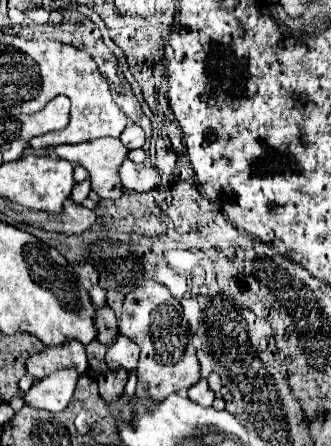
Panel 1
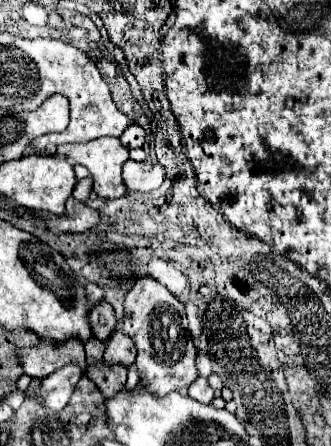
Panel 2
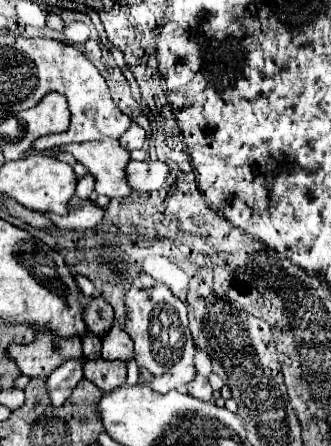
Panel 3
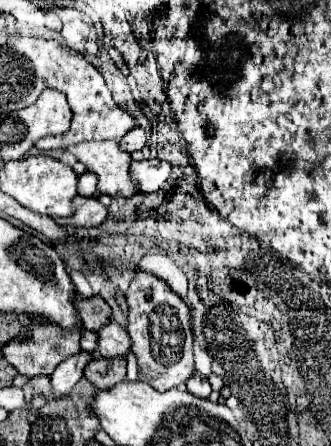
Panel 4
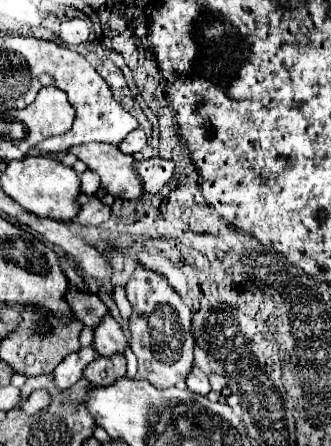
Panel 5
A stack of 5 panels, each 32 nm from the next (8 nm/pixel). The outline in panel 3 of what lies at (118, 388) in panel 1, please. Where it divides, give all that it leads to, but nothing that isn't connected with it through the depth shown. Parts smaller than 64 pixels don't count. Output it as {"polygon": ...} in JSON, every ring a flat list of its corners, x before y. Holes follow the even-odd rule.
{"polygon":[[88,360,84,364,84,376,94,382,102,392,110,392,126,382,126,362,124,360]]}

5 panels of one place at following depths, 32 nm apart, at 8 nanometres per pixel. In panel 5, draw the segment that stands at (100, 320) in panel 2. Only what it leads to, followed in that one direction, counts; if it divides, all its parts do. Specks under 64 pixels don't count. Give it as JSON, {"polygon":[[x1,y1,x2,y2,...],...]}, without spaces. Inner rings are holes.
{"polygon":[[74,286,68,290,68,306,72,308,72,314,80,322,84,322,86,326,90,326,90,328,96,328,96,324,100,322,100,318,108,312,106,304,96,294,80,292]]}

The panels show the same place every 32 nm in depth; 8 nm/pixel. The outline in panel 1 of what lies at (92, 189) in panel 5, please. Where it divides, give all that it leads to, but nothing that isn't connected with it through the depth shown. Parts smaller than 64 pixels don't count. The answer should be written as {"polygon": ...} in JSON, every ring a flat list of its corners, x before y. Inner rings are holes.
{"polygon":[[88,178,86,180,82,180,82,182,78,182,74,188,72,188,72,200,76,202,76,204,82,204,82,200,84,198,88,198,88,194,90,194,90,184,88,184]]}

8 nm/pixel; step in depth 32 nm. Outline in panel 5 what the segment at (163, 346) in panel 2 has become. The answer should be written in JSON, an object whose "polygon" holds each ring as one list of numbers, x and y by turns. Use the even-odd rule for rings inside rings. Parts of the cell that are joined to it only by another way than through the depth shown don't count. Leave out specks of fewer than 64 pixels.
{"polygon":[[140,264,134,268,126,292,132,304,130,348,138,358,138,378,148,380,156,388,170,388,186,378,194,366,194,340,190,334,192,312,166,276]]}

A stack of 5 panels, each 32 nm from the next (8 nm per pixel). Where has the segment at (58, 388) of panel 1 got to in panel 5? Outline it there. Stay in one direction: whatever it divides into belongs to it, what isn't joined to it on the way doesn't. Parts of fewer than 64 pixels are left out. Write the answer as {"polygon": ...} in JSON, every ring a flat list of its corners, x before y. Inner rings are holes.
{"polygon":[[80,348,78,352,72,352,68,358,64,358,58,368,54,370,54,378,56,378,56,386,60,390,70,388,72,384,76,384,82,378,82,370,86,364,90,364,92,360,96,360,98,354,94,348]]}

